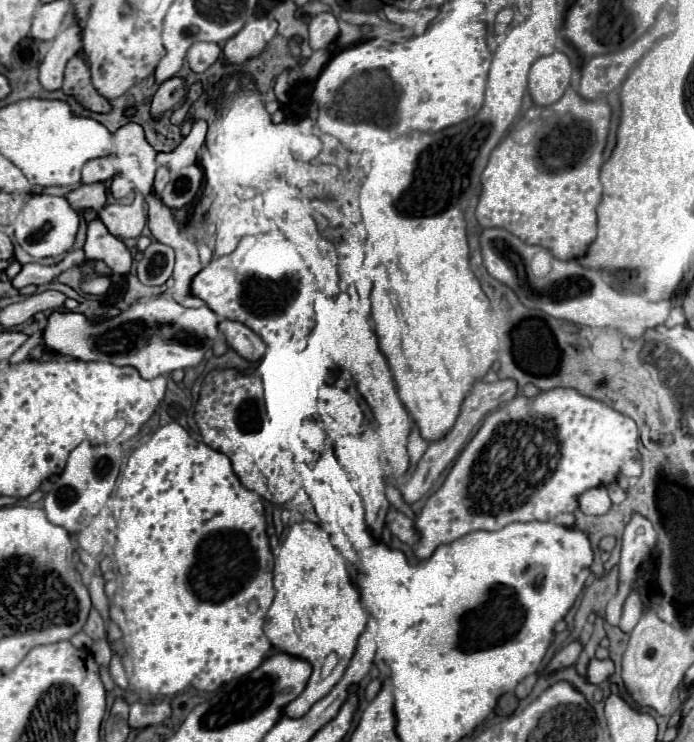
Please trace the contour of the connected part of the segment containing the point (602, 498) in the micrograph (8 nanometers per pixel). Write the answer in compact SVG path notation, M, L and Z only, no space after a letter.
M603 486L591 488L579 496L579 510L583 514L601 516L601 514L607 514L609 508L611 508L611 500L609 500L609 494Z

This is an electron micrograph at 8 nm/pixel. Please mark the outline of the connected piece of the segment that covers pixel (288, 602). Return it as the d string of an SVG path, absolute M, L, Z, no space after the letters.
M315 522L291 526L273 568L275 598L265 616L265 636L275 650L301 656L313 664L307 688L285 706L285 716L301 718L307 710L329 694L349 666L357 638L365 630L367 616L359 604L359 592L351 582L349 564L331 544L329 534Z

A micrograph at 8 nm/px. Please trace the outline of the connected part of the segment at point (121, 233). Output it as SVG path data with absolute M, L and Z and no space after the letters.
M141 196L133 200L133 204L107 204L97 212L99 220L103 220L105 228L117 238L139 238L143 226L147 224L147 206Z

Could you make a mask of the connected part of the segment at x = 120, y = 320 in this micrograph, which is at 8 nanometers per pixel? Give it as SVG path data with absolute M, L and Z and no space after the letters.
M159 296L135 302L119 316L93 322L83 314L53 312L43 332L47 350L79 360L101 360L115 366L133 366L147 380L159 374L171 374L179 368L197 366L219 334L219 318L207 308L183 308L173 298Z

